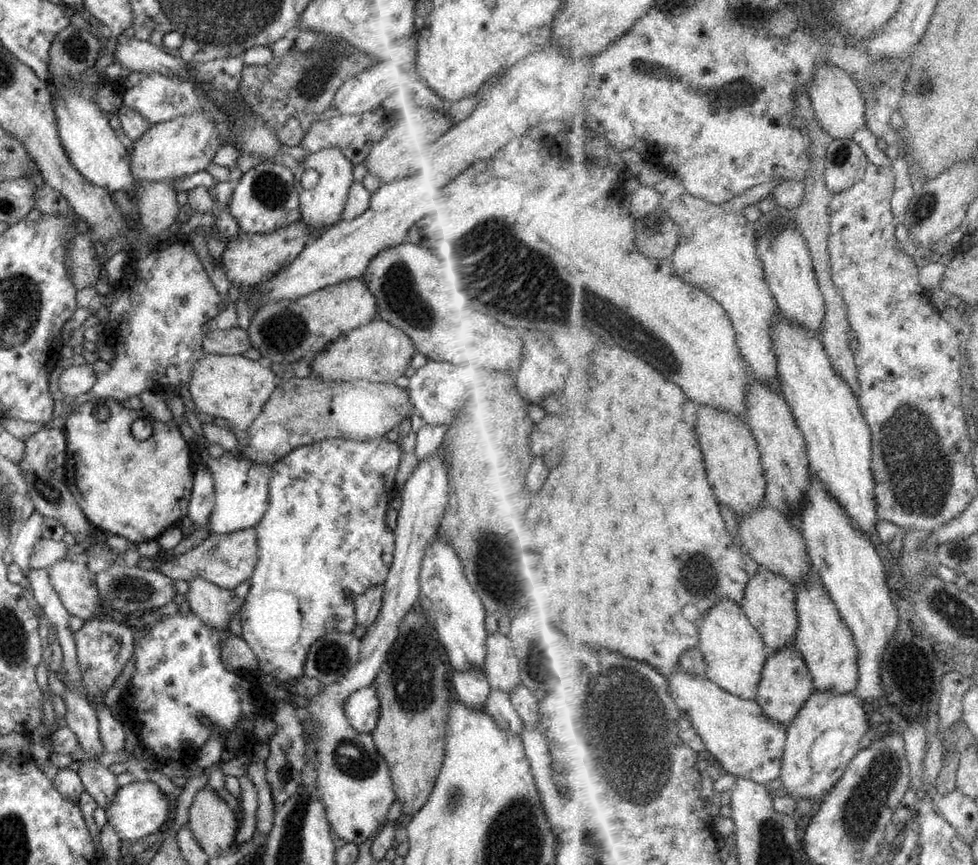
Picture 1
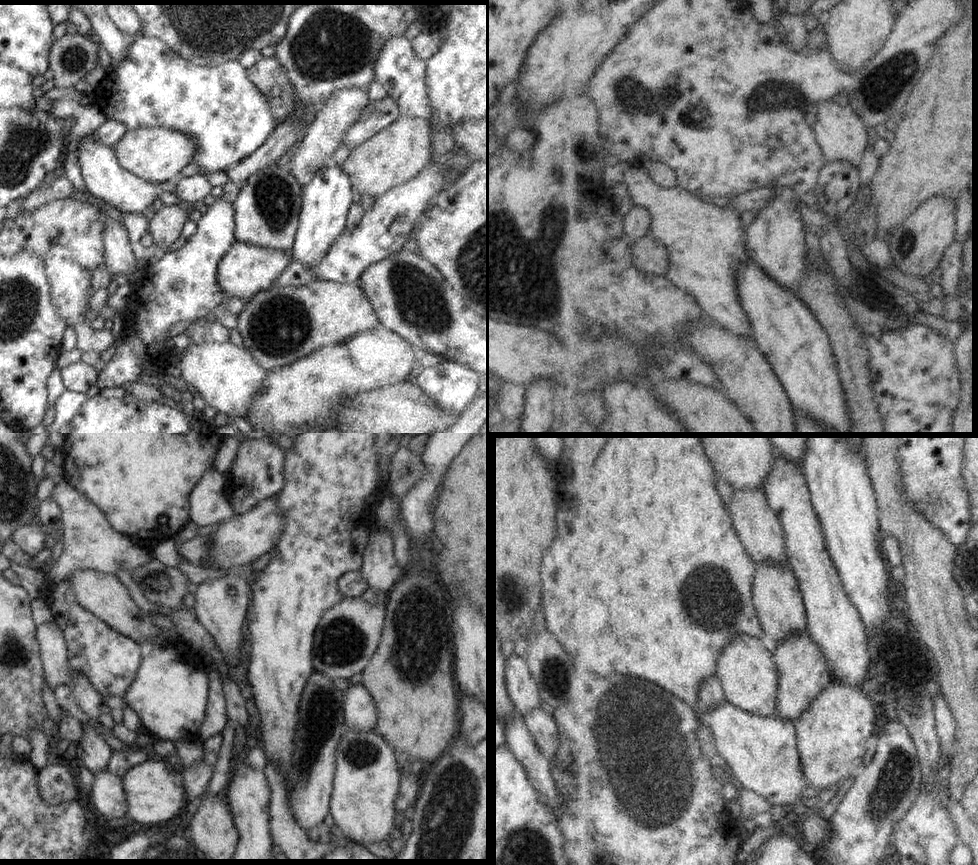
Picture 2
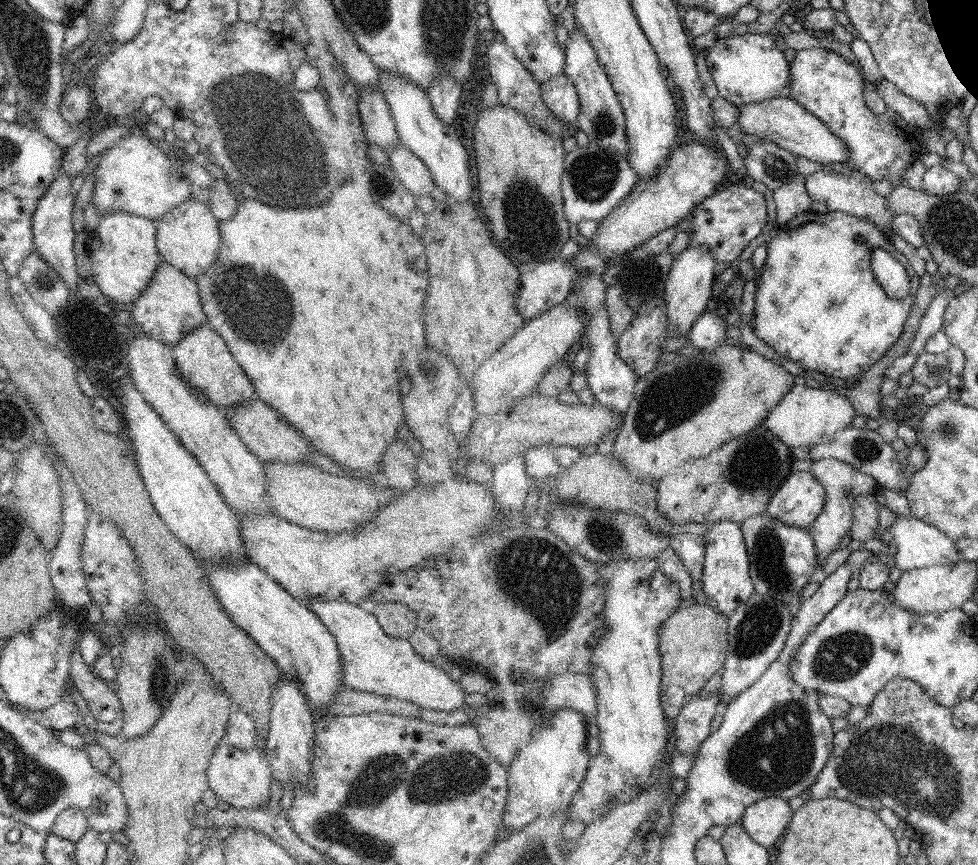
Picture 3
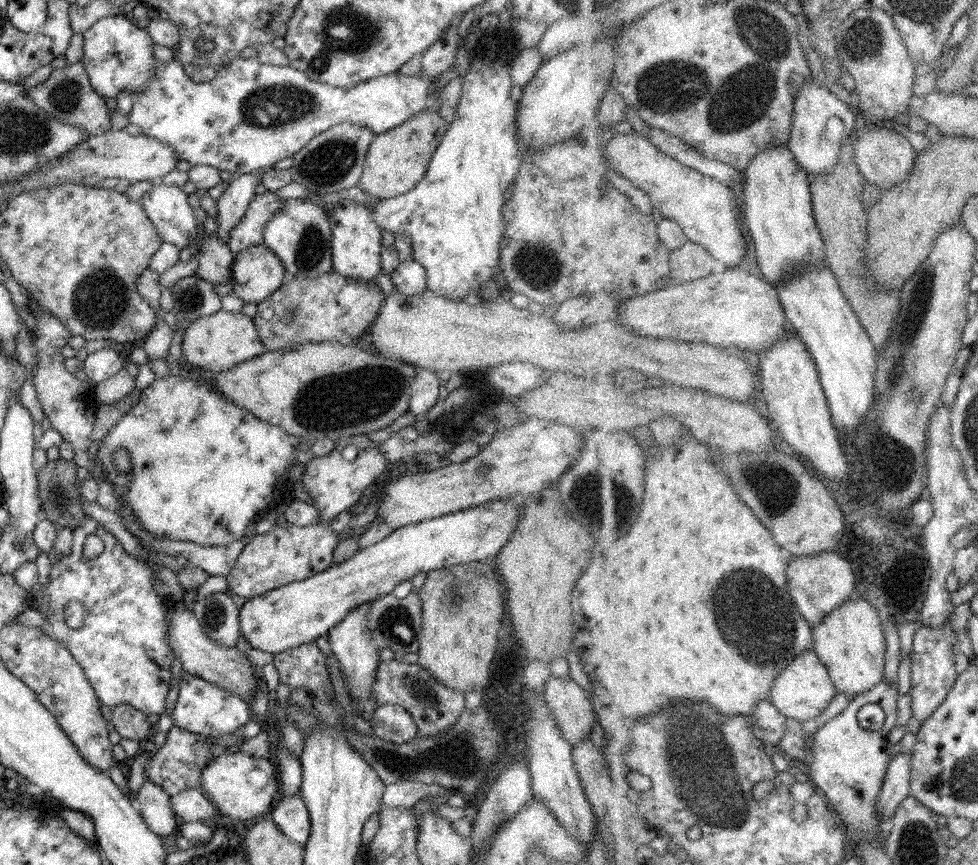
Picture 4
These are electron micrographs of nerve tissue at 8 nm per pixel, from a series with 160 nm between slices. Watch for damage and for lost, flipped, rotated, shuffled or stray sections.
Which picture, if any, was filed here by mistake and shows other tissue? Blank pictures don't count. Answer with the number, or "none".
none

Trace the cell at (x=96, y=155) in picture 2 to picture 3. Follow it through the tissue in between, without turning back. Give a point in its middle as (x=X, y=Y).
(x=919, y=544)

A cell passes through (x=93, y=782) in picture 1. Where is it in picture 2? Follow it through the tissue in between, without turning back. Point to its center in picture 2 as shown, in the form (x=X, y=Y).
(x=108, y=796)

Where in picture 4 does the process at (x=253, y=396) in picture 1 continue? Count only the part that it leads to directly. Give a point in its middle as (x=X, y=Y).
(x=218, y=341)

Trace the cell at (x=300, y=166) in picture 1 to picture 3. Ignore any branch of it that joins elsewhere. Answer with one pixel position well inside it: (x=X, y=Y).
(x=727, y=581)

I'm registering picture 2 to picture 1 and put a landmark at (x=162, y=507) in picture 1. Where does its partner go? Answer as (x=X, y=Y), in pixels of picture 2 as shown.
(x=157, y=496)

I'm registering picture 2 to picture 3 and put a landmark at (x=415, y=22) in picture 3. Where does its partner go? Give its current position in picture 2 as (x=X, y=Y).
(x=476, y=835)

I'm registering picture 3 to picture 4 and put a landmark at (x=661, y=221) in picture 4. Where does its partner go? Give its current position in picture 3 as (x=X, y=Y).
(x=424, y=643)

